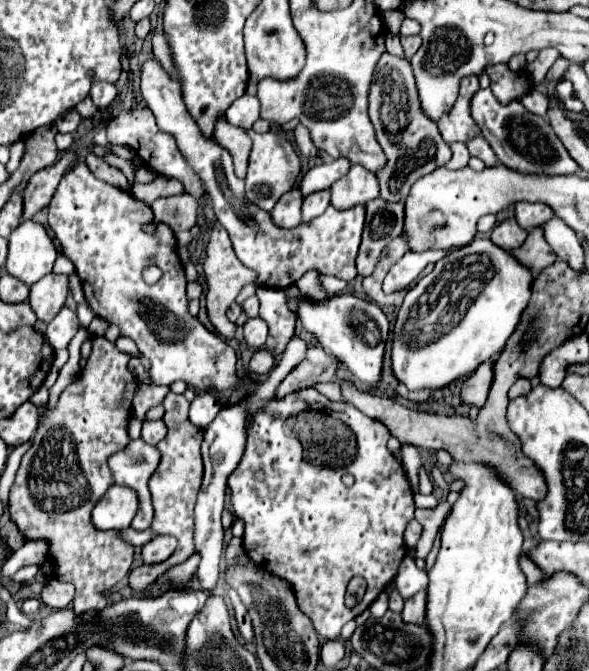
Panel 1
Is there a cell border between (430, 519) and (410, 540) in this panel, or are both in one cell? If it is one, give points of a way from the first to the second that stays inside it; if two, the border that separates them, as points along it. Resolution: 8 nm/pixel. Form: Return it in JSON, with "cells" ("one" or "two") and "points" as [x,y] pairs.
{"cells":"two","points":[[415,518],[422,524],[422,536],[420,536],[420,540],[418,540],[415,548]]}

